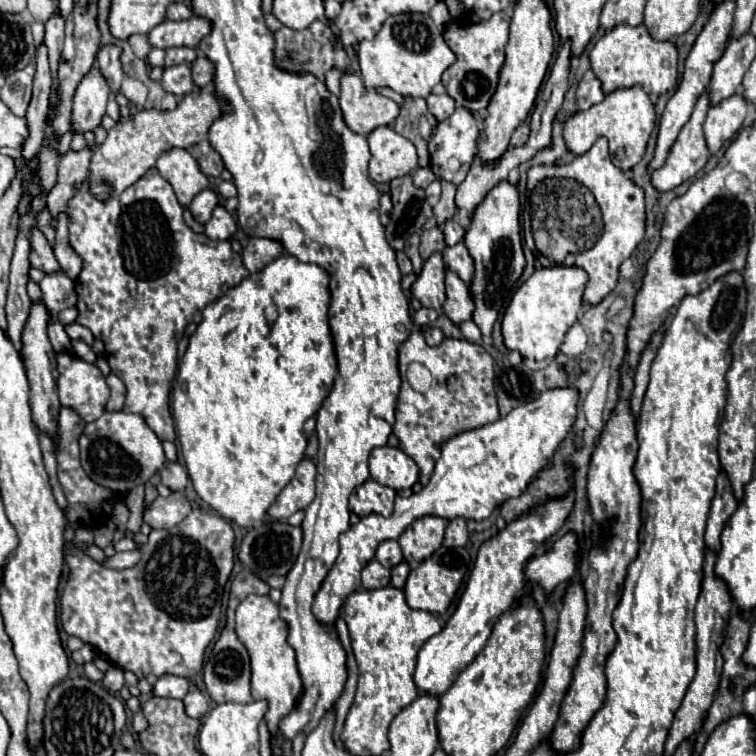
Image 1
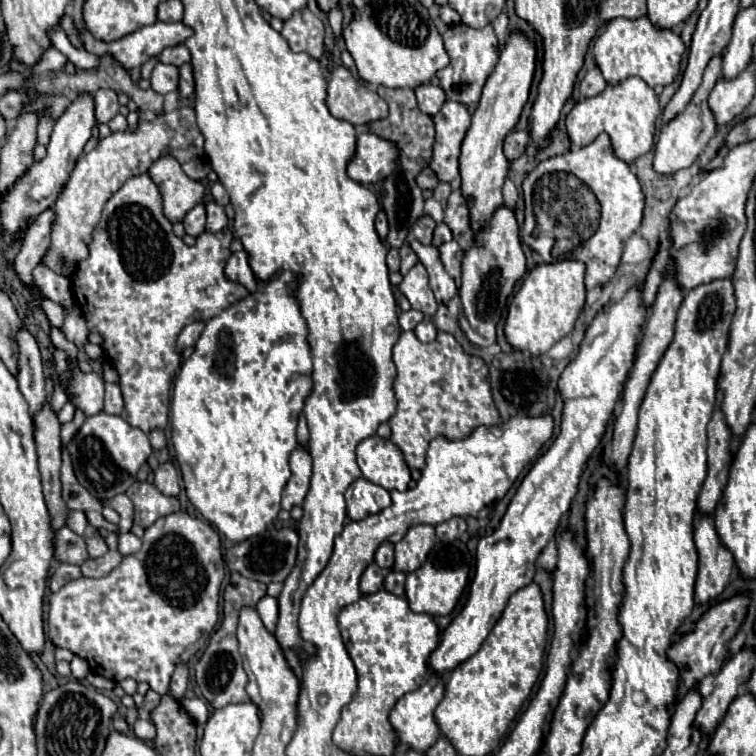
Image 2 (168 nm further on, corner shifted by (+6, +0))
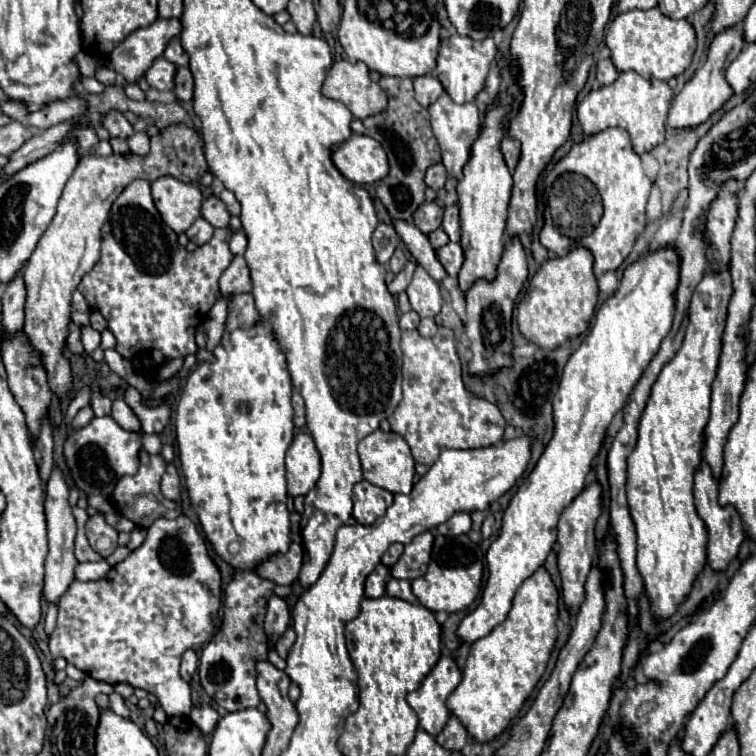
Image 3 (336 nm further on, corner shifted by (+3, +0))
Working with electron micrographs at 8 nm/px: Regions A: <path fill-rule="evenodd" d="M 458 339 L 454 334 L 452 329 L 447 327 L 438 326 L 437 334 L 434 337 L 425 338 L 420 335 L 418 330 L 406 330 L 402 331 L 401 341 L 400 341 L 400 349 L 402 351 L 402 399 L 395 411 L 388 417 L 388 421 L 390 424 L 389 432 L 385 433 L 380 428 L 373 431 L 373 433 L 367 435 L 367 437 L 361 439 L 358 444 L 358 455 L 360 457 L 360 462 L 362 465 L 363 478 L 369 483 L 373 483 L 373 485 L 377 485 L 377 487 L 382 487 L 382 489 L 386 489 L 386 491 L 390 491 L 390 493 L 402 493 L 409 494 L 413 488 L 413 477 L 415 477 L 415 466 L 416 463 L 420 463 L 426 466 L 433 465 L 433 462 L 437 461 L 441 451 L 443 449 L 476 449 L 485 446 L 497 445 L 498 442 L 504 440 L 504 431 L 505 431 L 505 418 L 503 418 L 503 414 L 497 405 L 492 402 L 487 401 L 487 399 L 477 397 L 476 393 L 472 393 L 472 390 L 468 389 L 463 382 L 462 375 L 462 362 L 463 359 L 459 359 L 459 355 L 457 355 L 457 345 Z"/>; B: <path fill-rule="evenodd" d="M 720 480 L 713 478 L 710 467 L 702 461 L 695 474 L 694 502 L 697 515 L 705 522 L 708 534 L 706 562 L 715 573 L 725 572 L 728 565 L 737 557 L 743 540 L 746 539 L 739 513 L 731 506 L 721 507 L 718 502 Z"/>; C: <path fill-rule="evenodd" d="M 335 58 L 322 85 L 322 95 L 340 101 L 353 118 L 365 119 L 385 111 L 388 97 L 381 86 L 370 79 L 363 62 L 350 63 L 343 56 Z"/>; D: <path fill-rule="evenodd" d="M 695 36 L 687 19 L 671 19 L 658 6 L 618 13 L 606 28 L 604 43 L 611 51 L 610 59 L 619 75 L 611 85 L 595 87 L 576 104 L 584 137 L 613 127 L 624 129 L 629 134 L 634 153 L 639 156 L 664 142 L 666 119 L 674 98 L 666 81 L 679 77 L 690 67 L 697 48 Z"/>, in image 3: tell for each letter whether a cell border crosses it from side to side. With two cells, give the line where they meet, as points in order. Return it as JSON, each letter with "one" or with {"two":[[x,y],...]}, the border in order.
{"A":{"two":[[390,430],[396,432],[408,444],[412,457],[416,462]]},"B":"one","C":"one","D":{"two":[[619,73],[625,70],[634,70],[644,78],[665,81]]}}

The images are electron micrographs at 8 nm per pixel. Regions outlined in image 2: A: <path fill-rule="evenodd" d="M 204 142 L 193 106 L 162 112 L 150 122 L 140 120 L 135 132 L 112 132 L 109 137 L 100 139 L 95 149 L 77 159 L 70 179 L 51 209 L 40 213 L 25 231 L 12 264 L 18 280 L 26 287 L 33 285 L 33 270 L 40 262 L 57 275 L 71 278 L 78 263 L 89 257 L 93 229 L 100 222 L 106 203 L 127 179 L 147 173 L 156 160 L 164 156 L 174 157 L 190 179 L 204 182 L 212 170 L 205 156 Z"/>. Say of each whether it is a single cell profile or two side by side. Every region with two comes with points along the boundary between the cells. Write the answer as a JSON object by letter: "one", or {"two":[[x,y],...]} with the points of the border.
{"A":{"two":[[51,209],[54,219],[50,227],[49,244],[41,257],[41,261]]}}

